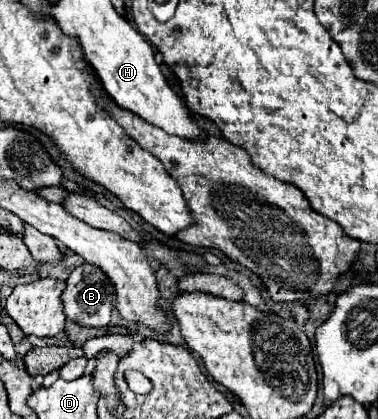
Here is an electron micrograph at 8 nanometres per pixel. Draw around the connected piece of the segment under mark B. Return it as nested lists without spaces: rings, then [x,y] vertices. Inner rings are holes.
[[[90,263],[78,265],[70,277],[66,279],[64,289],[64,313],[68,319],[82,327],[106,327],[110,323],[110,313],[116,301],[116,289],[112,281],[106,277],[106,273]]]

